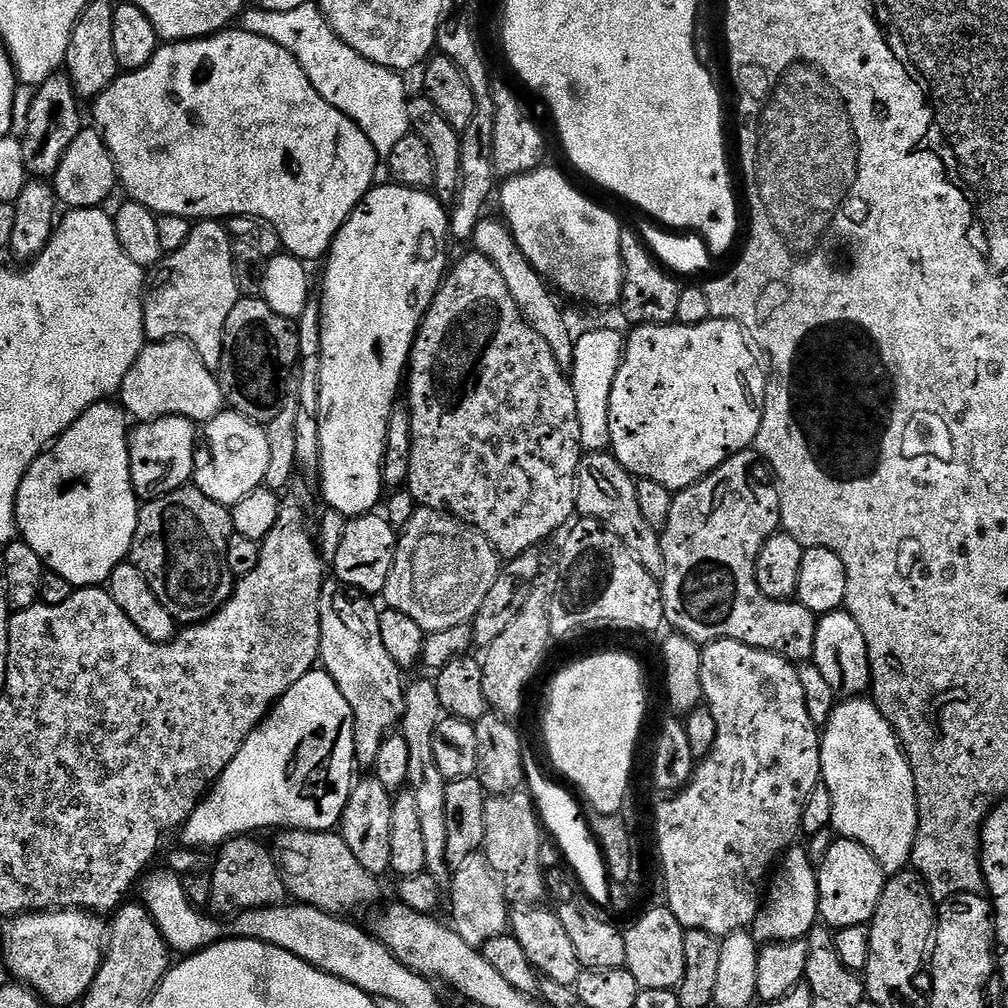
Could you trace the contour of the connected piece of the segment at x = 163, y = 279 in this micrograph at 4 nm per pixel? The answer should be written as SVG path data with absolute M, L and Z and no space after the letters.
M201 220L193 223L190 238L186 238L186 246L182 250L167 253L156 265L146 284L144 294L144 334L149 341L185 340L202 358L202 362L211 372L219 373L222 362L222 338L226 318L230 318L230 310L234 310L238 299L236 287L236 271L232 265L233 239L228 235L227 227L218 220Z

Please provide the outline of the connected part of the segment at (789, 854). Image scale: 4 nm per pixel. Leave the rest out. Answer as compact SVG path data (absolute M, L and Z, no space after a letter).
M793 846L783 853L782 859L767 885L760 912L750 929L752 937L756 941L761 945L766 945L804 940L812 929L817 927L820 914L817 875L817 865L809 858L803 847Z

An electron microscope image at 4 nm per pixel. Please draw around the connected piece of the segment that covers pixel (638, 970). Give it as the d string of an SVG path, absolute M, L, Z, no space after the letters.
M667 906L650 909L637 924L626 928L626 967L634 974L634 982L638 982L640 989L679 989L686 970L686 954L682 950L685 931Z

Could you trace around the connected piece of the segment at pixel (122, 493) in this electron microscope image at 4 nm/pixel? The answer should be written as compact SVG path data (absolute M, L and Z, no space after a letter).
M116 402L90 406L26 470L16 499L16 527L19 535L42 558L45 569L62 574L73 589L107 585L114 569L129 559L142 507L130 478L128 438L130 420Z

